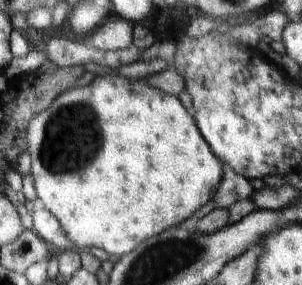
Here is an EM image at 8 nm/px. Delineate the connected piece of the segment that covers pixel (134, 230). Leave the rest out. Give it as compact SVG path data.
M114 74L96 76L86 86L61 92L44 112L40 112L29 122L26 148L31 154L29 174L34 179L38 204L42 204L58 219L66 238L73 244L74 249L79 249L79 251L88 251L90 247L95 246L100 250L106 250L110 255L116 254L121 257L128 255L146 239L166 231L170 226L176 227L176 224L190 218L198 208L202 208L208 200L217 196L223 180L222 166L216 160L211 145L204 142L204 136L199 131L195 118L184 110L184 106L180 104L176 96L150 86L145 80L129 79Z

